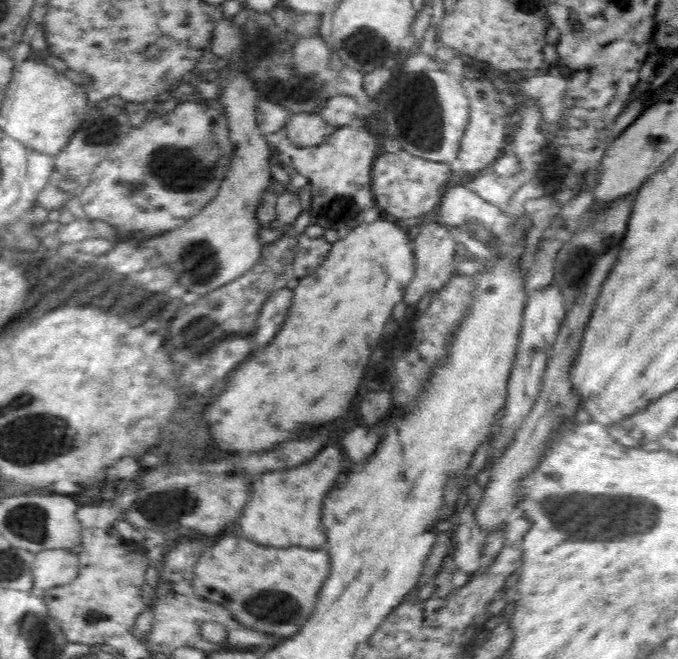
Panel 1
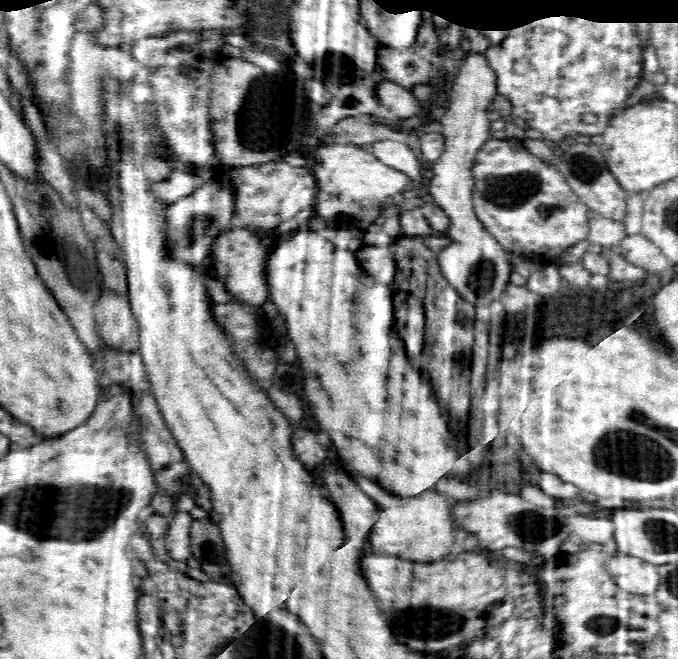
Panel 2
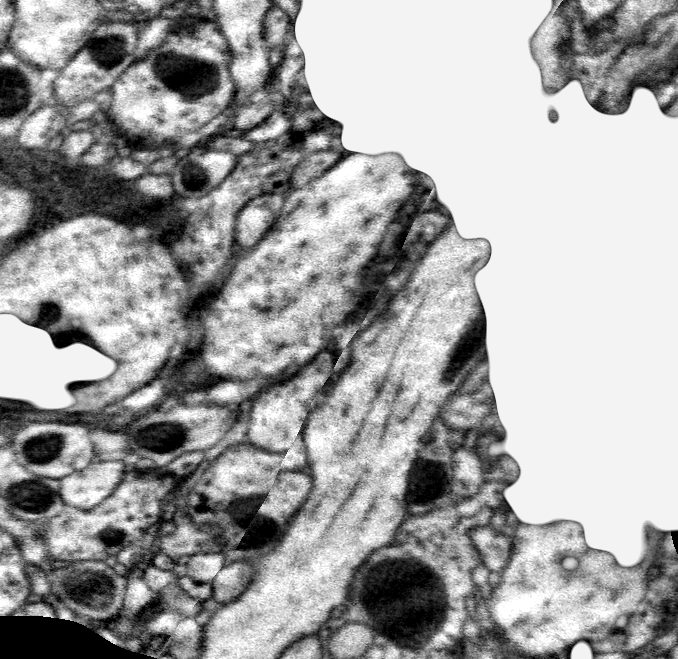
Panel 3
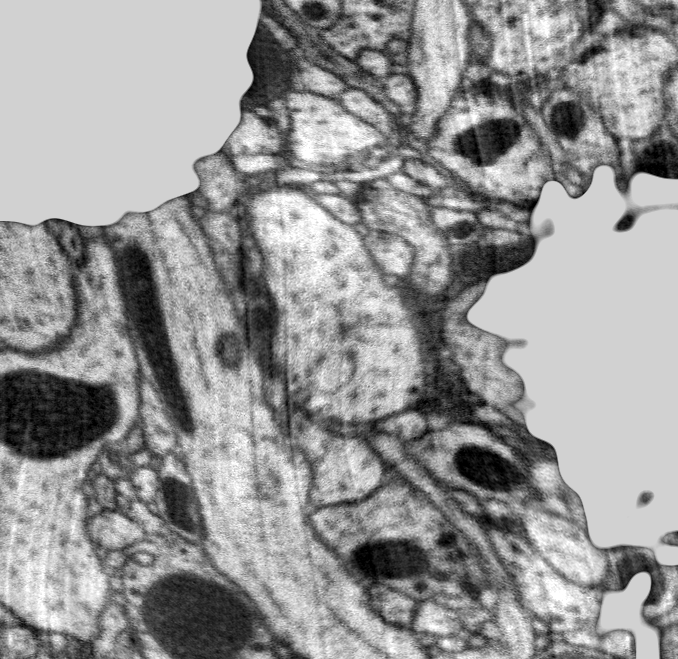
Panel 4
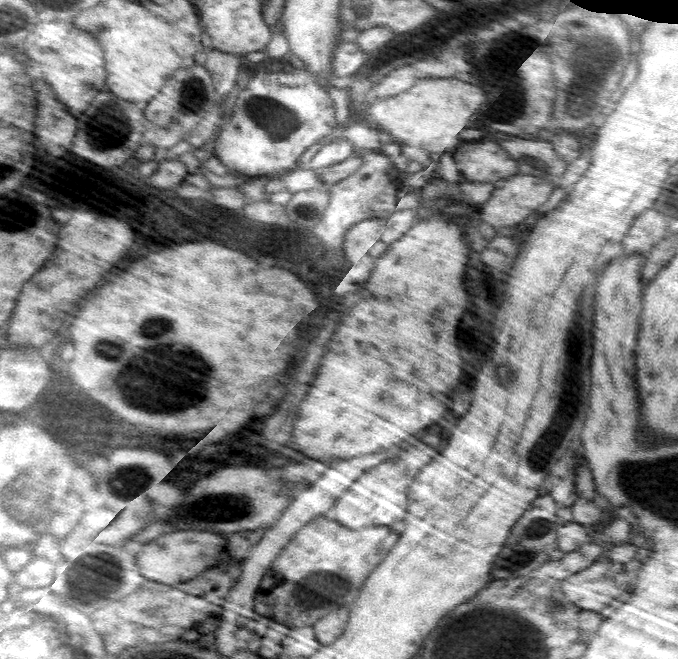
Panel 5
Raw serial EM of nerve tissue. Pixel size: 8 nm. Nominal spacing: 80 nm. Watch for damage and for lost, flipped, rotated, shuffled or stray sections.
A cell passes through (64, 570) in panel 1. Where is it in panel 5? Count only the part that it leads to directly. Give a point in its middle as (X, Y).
(173, 558)

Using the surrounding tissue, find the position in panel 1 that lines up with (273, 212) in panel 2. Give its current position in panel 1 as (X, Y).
(403, 200)

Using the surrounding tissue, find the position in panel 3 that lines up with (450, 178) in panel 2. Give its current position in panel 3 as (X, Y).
(254, 70)

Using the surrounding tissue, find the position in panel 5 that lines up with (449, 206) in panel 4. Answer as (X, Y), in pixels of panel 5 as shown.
(315, 188)

